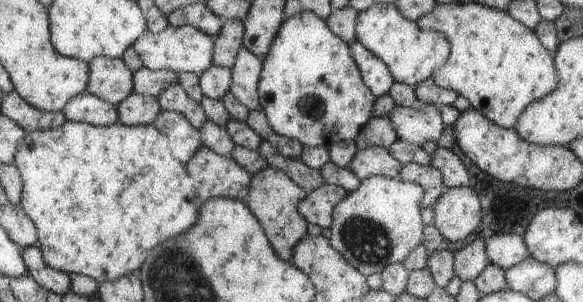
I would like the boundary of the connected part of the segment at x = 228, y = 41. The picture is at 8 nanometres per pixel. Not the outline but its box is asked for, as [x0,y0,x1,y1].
[213,19,244,68]

